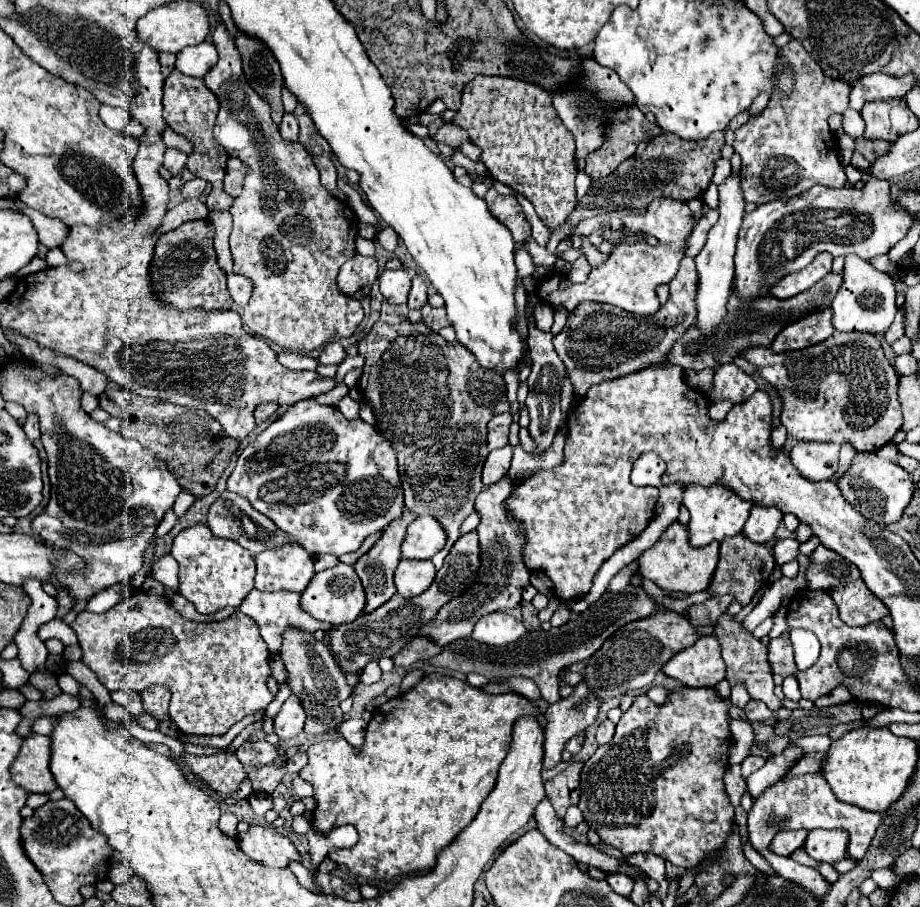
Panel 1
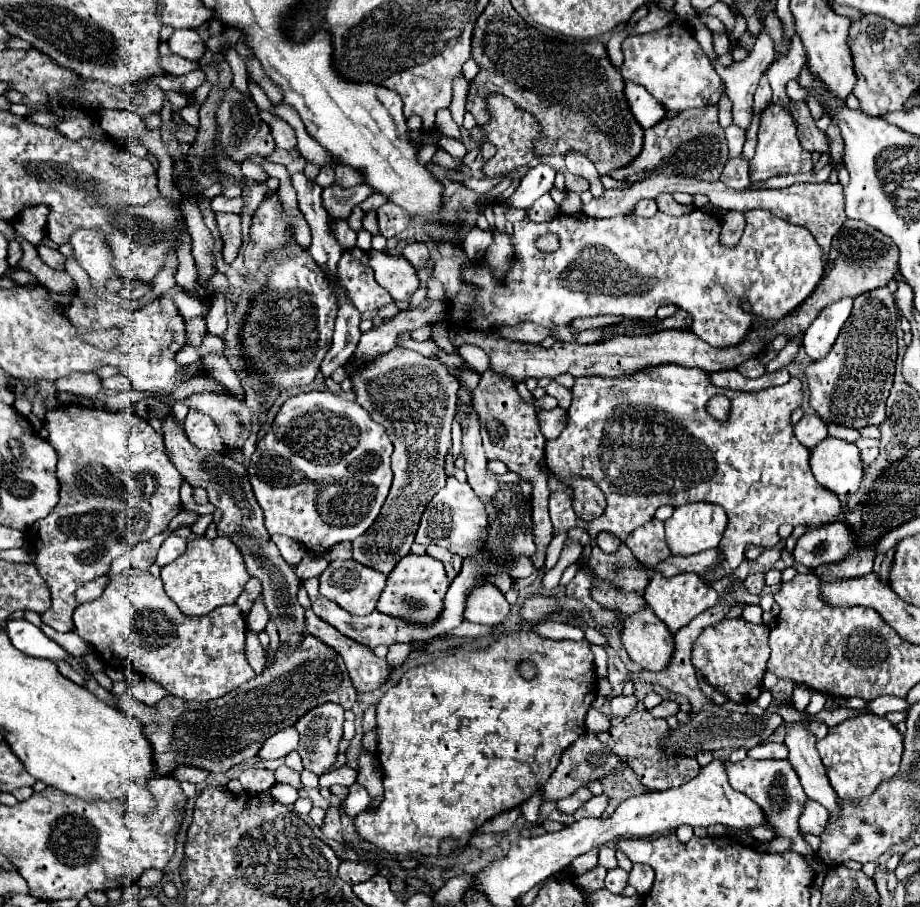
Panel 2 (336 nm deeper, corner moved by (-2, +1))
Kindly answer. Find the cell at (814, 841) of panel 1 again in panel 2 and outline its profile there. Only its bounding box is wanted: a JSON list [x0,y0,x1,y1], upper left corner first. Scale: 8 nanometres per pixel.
[800,800,828,836]

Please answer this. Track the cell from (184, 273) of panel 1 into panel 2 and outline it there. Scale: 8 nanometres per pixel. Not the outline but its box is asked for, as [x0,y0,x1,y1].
[216,212,242,264]

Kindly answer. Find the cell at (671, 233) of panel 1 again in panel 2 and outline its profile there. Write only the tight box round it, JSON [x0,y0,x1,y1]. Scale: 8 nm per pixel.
[448,210,824,346]

